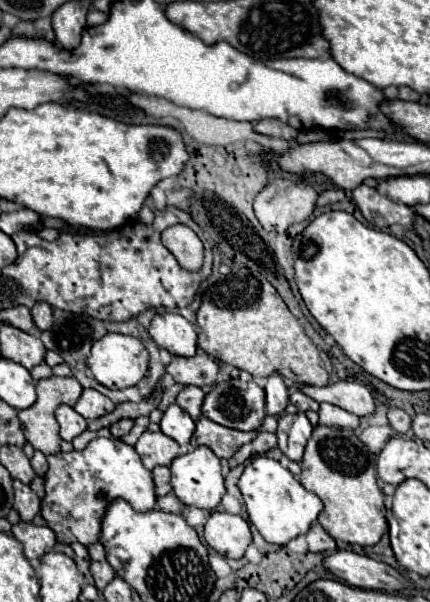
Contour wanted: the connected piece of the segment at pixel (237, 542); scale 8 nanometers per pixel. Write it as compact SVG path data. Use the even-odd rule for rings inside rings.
M211 512L203 538L217 554L225 558L241 558L251 544L251 530L237 514Z

